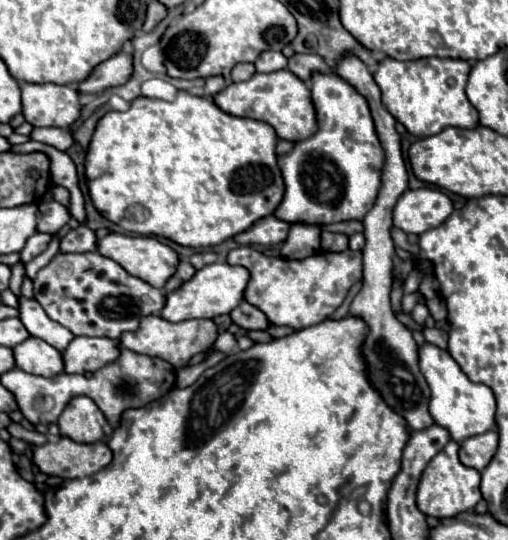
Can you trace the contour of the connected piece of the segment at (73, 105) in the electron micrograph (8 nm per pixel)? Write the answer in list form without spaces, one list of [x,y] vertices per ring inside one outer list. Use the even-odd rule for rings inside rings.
[[[23,83],[23,115],[33,127],[69,127],[81,115],[79,91],[73,85]]]

